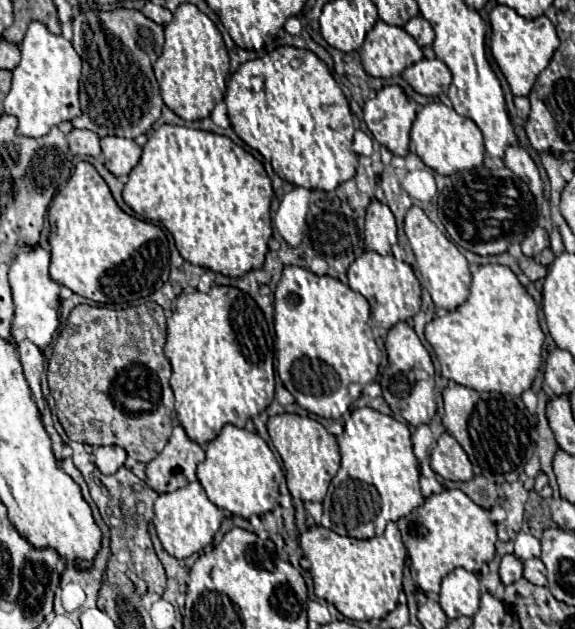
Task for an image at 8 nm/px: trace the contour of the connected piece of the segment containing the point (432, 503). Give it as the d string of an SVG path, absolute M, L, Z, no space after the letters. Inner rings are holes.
M458 488L428 496L422 506L396 524L412 560L412 578L426 594L438 594L442 578L454 568L462 566L470 572L480 572L480 568L494 558L496 524L488 518L488 510L474 504Z

